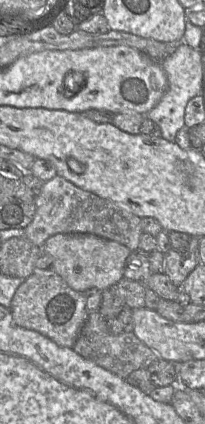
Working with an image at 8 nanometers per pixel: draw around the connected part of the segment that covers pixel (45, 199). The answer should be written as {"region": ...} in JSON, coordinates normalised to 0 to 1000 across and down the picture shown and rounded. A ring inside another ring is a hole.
{"region":[[[298,415],[215,432],[171,465],[176,500],[151,526],[117,538],[117,557],[205,583],[220,568],[273,552],[429,550],[566,568],[639,592],[678,590],[688,512],[620,488],[405,448]]]}

